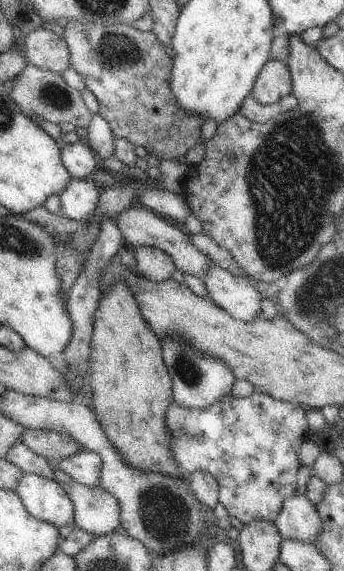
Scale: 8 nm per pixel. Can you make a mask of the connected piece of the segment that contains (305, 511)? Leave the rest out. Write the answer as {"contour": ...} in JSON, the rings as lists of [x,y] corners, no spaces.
{"contour":[[[293,494],[282,503],[282,511],[274,521],[282,539],[314,542],[322,535],[322,521],[315,504],[306,494]]]}

